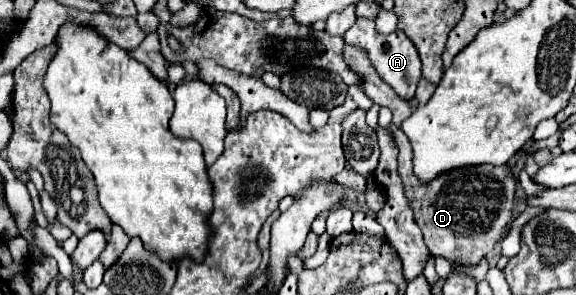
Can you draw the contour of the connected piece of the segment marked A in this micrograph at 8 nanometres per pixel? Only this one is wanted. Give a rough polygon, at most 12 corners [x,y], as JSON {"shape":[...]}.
{"shape":[[356,19],[344,41],[364,47],[376,73],[410,101],[422,77],[414,43]]}

